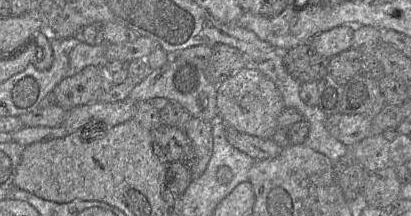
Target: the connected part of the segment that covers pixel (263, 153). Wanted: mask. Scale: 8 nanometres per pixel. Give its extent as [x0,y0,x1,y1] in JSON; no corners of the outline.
[226,127,284,160]

